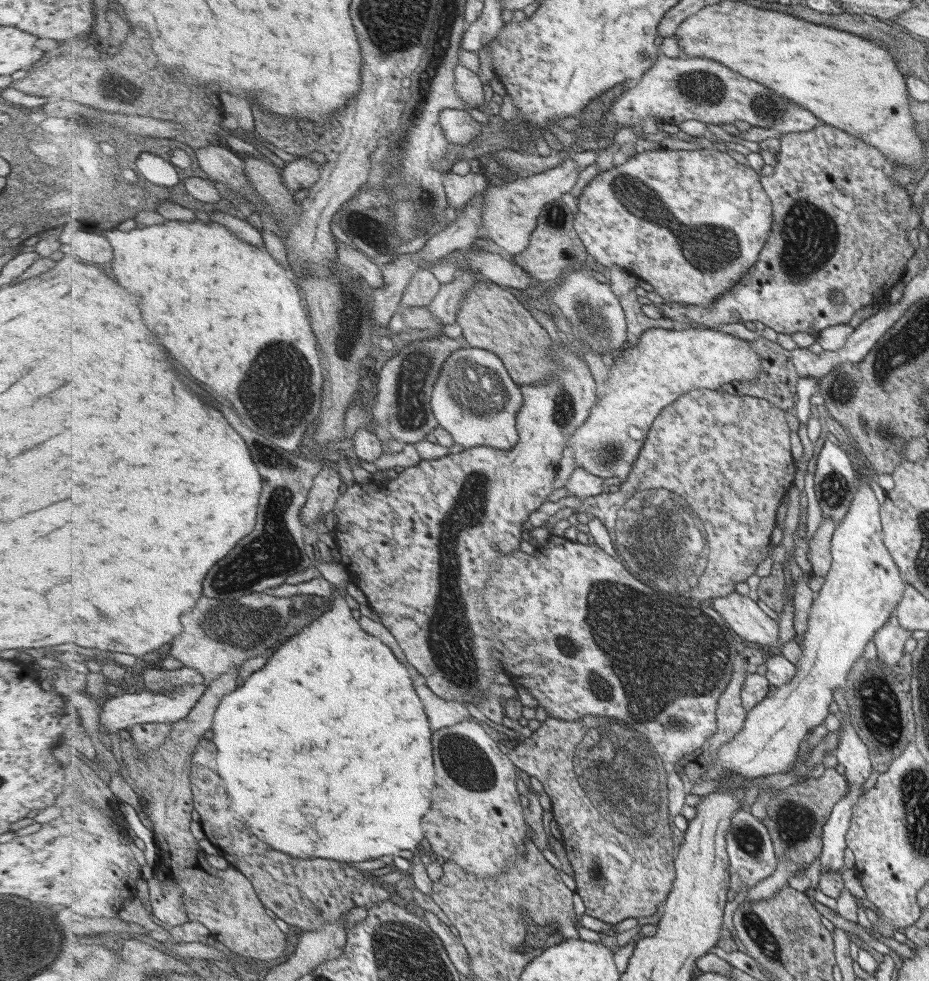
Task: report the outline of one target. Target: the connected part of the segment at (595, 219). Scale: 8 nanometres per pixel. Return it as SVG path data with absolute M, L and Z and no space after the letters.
M661 149L637 153L622 165L598 173L576 198L578 203L577 212L574 214L573 228L575 228L577 236L581 238L587 254L591 257L591 262L597 262L607 270L617 266L625 268L632 275L644 279L652 285L654 292L659 294L665 302L683 303L705 308L712 307L714 302L731 291L739 280L751 275L753 267L757 264L763 242L767 241L769 229L771 229L770 198L767 198L766 192L762 189L758 173L749 166L737 163L729 154L717 149L696 149L693 151Z

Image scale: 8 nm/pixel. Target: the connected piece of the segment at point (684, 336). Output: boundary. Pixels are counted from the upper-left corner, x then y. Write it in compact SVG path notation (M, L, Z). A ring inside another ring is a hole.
M692 327L691 329L681 329L681 330L667 330L665 328L655 328L650 329L643 333L641 341L639 344L629 346L624 350L620 351L620 354L617 357L613 358L610 362L607 363L608 369L608 379L604 386L599 388L599 393L601 394L601 400L599 403L596 403L594 408L591 411L591 416L589 420L586 420L586 423L579 427L573 436L573 440L570 441L570 450L574 452L574 457L577 460L576 464L578 467L585 467L587 472L599 476L599 478L613 478L614 476L618 479L625 480L629 476L629 472L634 466L637 456L642 452L642 448L646 445L646 440L648 439L651 427L656 421L655 418L663 412L663 409L666 409L667 406L677 402L684 394L691 392L692 390L697 390L701 388L708 388L709 390L717 390L723 386L723 384L729 384L733 381L743 381L743 380L753 380L758 376L758 373L762 372L762 358L747 344L747 341L735 338L731 334L725 334L725 332L718 332L715 329L698 329Z

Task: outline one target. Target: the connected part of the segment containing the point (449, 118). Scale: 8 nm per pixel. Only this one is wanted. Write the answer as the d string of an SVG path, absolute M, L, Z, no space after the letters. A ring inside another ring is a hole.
M445 109L440 112L440 128L447 140L453 144L473 142L483 126L469 112L457 109Z

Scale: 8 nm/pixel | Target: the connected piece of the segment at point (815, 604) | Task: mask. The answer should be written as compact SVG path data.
M858 478L858 487L847 514L839 524L835 524L832 532L830 542L832 563L824 576L825 582L813 594L813 601L807 613L807 631L799 644L801 657L793 668L795 675L791 676L789 683L769 690L763 700L746 712L745 721L739 733L735 734L731 742L717 750L715 754L718 756L714 762L708 762L710 775L705 772L706 779L713 777L720 780L731 773L755 778L791 770L797 758L799 742L814 726L823 723L828 713L829 703L832 701L833 690L843 689L847 674L859 658L857 654L863 652L869 638L873 638L875 631L885 624L896 609L904 591L903 582L901 582L902 576L899 576L901 571L891 558L890 551L885 550L885 543L881 542L879 507L880 504L875 499L873 491L863 484L861 478Z

